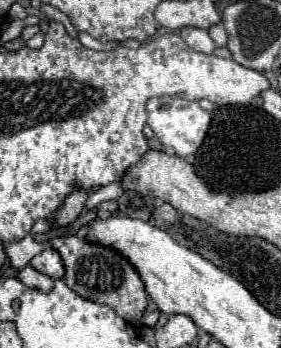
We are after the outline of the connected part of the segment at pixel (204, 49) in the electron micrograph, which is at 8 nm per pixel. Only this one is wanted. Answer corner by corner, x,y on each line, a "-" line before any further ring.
181,28
181,38
187,42
189,48
193,48
195,52
201,52
201,54
213,54
215,50
215,44
213,40
209,38
207,30
201,30
201,28

